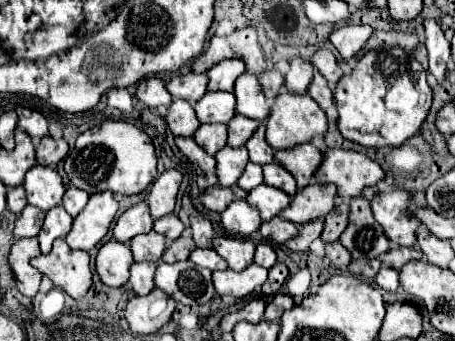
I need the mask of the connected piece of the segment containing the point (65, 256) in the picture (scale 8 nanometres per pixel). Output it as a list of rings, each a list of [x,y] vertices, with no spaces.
[[[63,238],[55,240],[49,254],[33,258],[31,264],[75,300],[83,298],[91,288],[89,254],[83,250],[71,250]]]

